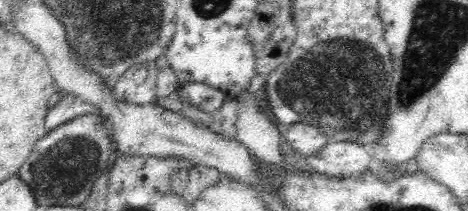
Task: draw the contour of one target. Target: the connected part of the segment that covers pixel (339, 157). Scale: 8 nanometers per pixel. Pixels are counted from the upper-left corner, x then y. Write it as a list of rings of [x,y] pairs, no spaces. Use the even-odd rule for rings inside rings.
[[[329,141],[314,155],[306,157],[306,164],[318,174],[334,178],[359,176],[368,170],[372,155],[364,144]]]

